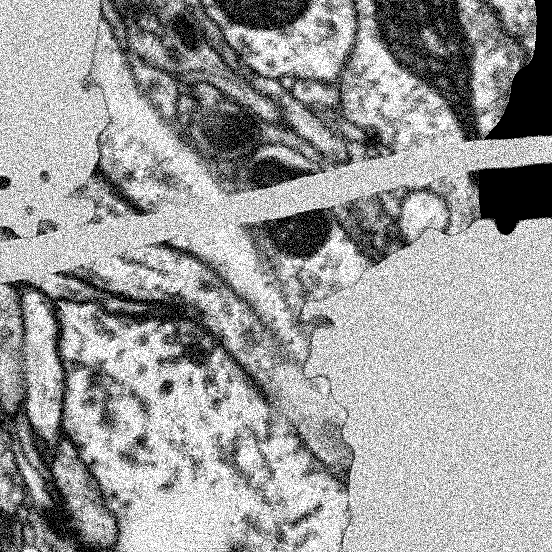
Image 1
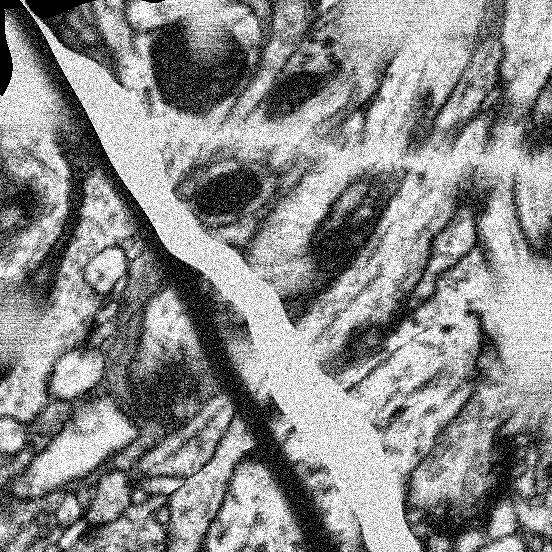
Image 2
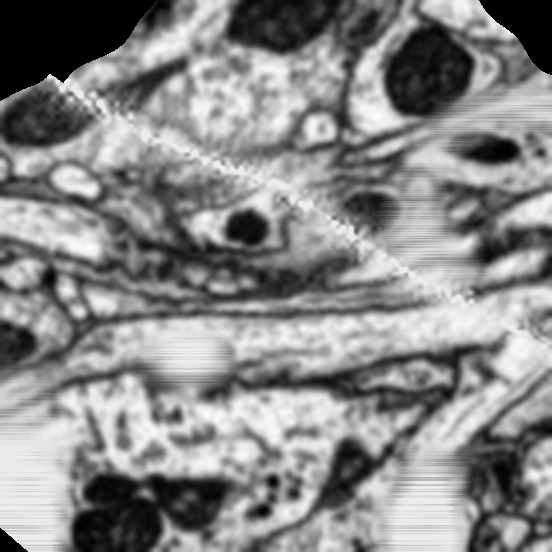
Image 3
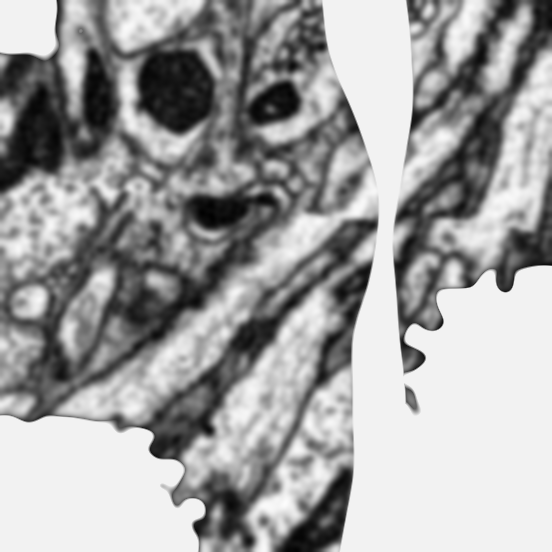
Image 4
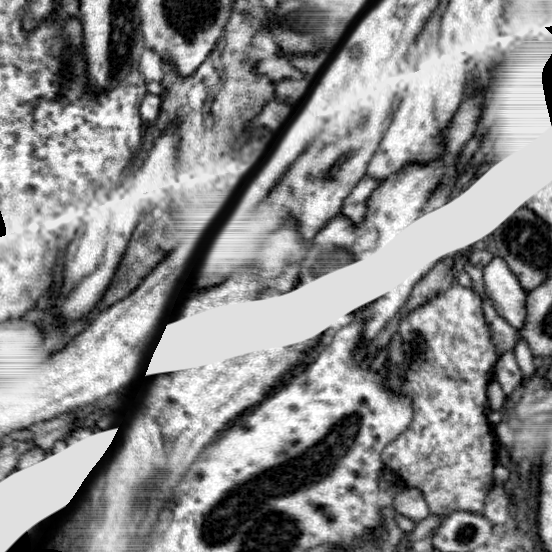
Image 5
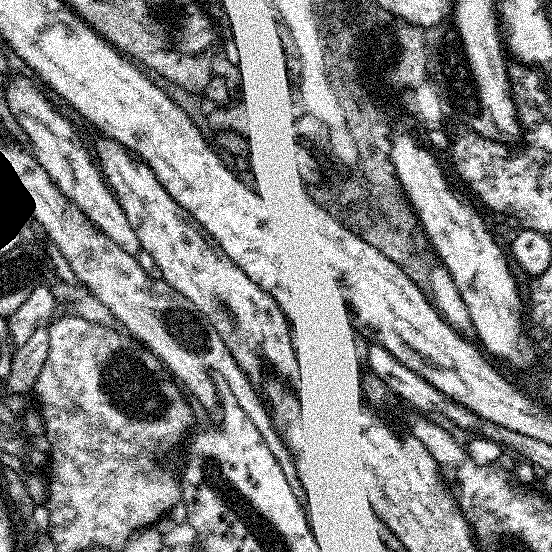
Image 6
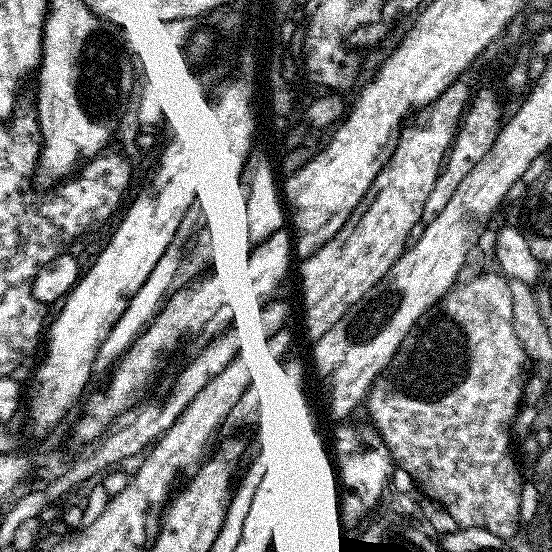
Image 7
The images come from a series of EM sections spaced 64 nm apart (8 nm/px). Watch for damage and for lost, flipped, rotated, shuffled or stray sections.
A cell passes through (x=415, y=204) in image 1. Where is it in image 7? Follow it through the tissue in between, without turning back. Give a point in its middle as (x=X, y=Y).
(x=55, y=278)

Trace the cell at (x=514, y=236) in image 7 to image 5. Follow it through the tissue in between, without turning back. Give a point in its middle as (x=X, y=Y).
(x=509, y=301)

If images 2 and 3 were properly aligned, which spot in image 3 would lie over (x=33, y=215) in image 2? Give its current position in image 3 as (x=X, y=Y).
(x=155, y=29)

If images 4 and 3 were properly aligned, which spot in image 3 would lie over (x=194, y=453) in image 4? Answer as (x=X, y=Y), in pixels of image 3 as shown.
(x=139, y=331)

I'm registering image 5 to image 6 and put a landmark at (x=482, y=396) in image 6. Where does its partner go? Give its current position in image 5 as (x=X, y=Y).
(x=100, y=373)

